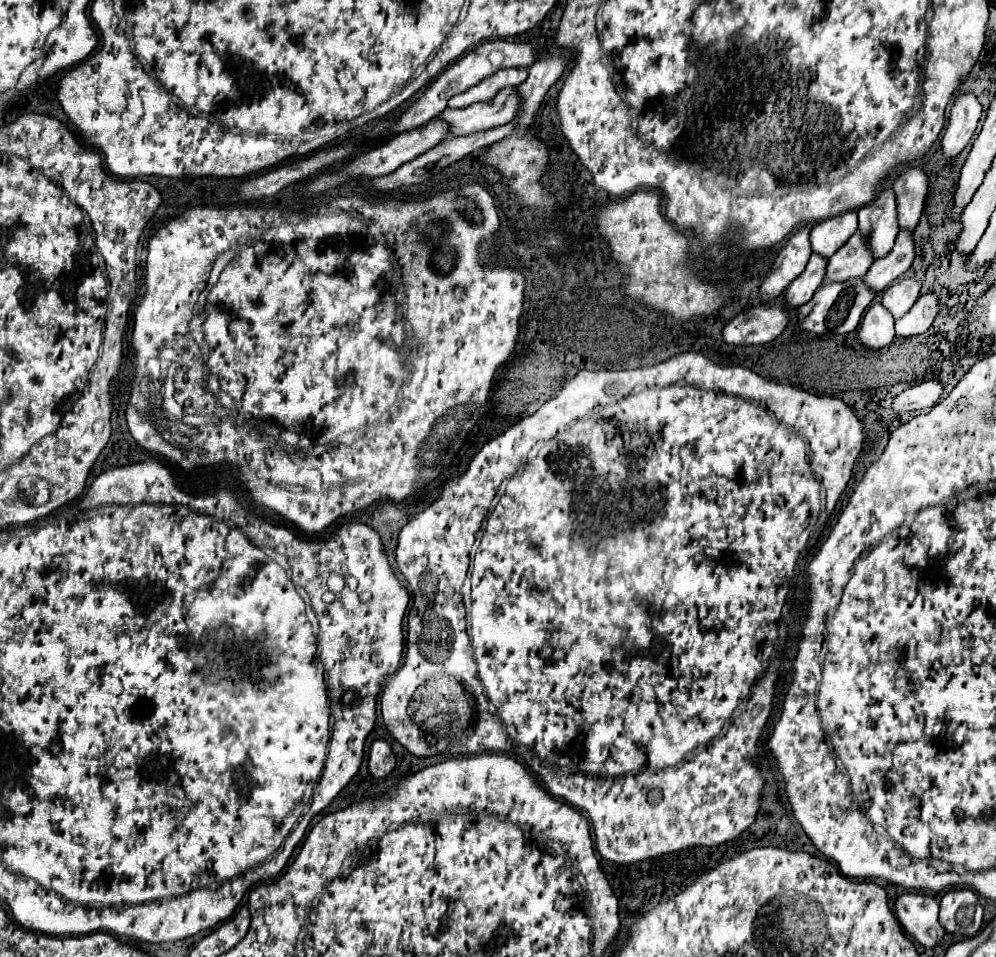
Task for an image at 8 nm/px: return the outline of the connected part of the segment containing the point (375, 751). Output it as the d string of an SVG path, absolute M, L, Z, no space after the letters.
M383 739L373 741L371 751L369 751L369 775L375 781L383 781L395 769L395 763L397 761L389 743Z

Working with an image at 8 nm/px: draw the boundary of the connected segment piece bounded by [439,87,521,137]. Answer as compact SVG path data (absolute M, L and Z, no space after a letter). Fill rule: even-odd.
M515 89L499 91L491 101L487 103L473 103L465 109L445 109L439 119L447 123L447 129L451 135L463 137L479 131L487 131L499 125L509 123L515 117L517 105L521 99L517 97Z

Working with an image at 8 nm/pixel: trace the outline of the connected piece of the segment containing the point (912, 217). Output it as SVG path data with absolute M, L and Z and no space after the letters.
M919 167L905 169L893 183L893 193L897 201L897 223L903 231L913 231L923 213L927 197L927 175Z

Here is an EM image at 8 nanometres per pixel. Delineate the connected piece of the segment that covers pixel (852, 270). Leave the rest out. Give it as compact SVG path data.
M857 233L827 261L827 281L843 283L853 277L865 275L865 271L871 267L873 259L869 259L869 251L861 247L861 239L857 239Z

